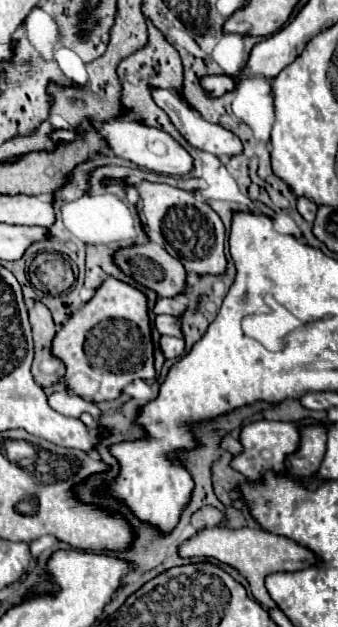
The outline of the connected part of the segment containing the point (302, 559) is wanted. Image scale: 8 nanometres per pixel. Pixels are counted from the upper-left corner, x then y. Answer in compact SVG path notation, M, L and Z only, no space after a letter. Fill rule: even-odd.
M206 527L198 531L196 537L186 541L180 547L182 557L214 557L222 563L234 565L250 583L250 589L254 593L254 599L260 601L266 609L276 607L272 603L272 597L268 595L268 589L264 587L264 579L272 573L282 573L282 571L302 571L308 567L314 567L318 563L318 557L314 551L294 543L288 537L274 535L268 531L262 531L260 527L242 527L242 529L220 529L220 527Z

